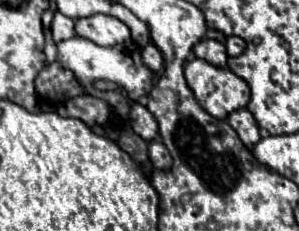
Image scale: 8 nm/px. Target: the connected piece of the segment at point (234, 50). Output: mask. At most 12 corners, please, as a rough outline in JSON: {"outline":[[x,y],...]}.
{"outline":[[237,36],[225,40],[227,54],[239,56],[245,50],[245,40]]}

